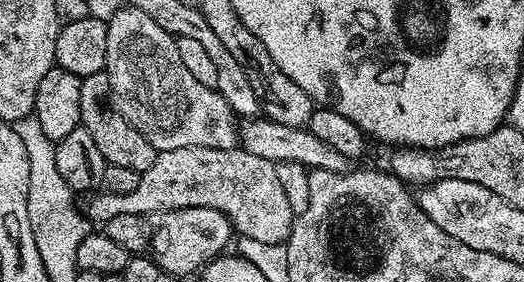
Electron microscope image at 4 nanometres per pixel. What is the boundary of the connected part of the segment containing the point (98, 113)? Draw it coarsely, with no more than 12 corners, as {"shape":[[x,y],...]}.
{"shape":[[106,70],[80,85],[81,127],[107,163],[144,172],[158,151],[112,102]]}

